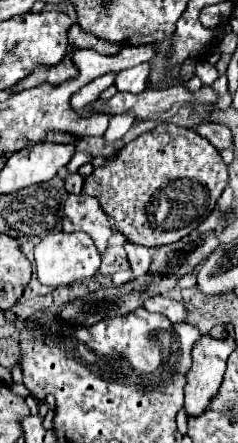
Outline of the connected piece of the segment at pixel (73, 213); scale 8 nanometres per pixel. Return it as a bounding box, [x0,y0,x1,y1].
[63,194,113,252]

